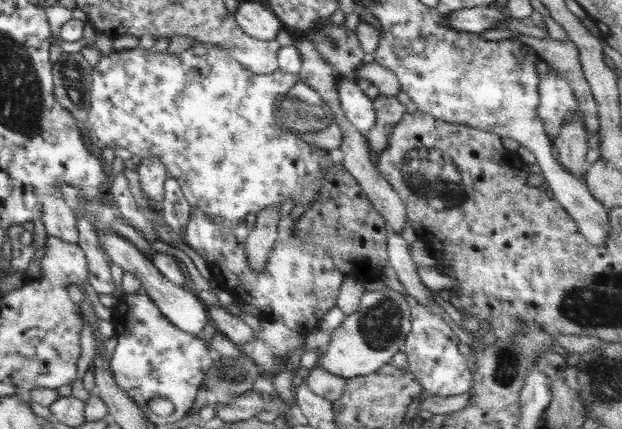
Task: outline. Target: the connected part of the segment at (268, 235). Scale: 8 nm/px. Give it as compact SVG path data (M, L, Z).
M279 206L263 208L256 214L256 225L244 241L248 264L258 272L264 270L277 237L277 224L281 219Z

